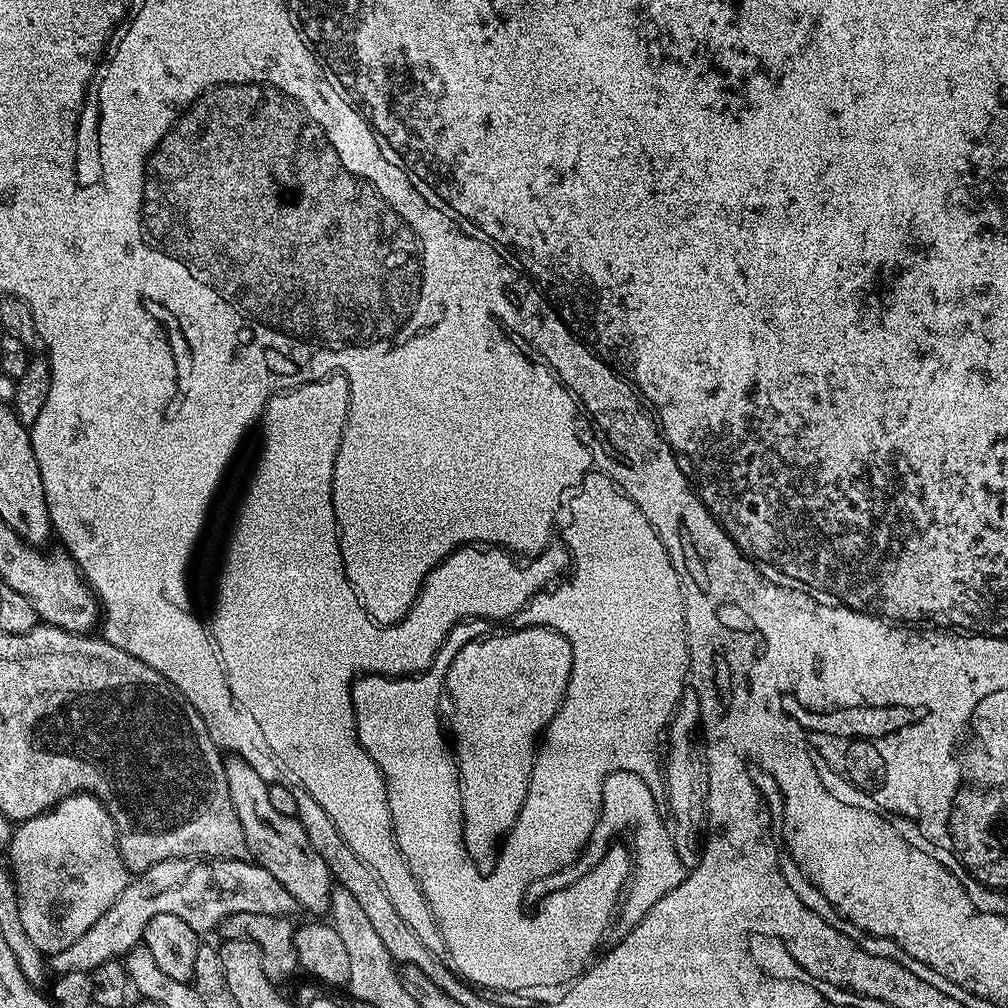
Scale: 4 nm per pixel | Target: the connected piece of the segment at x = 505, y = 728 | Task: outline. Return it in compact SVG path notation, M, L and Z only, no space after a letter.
M520 626L517 632L504 632L501 636L496 637L491 636L491 634L485 635L477 641L476 646L467 646L460 651L448 668L446 696L447 699L452 699L452 728L450 724L450 736L454 741L454 751L462 752L462 758L456 758L456 765L460 768L460 776L466 776L468 788L470 788L470 808L462 808L462 814L464 815L464 845L468 851L468 857L471 858L472 864L476 867L477 873L491 874L497 871L498 865L501 863L502 856L490 856L490 836L492 836L494 828L498 828L496 820L508 820L508 790L512 790L514 796L516 796L516 792L528 790L530 774L536 761L536 749L542 739L536 733L536 728L545 730L548 727L548 723L554 718L556 711L559 710L562 698L566 694L566 686L568 685L571 669L572 651L570 650L570 642L566 638L562 638L562 634L558 634L553 628L539 626Z

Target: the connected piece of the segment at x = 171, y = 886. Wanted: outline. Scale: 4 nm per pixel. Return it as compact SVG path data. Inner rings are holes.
M185 858L167 860L158 862L145 872L139 873L135 878L129 879L122 894L118 894L118 898L110 906L110 910L106 910L106 914L102 914L102 918L98 918L98 922L94 922L94 926L90 926L90 930L86 930L86 934L82 934L82 938L70 942L70 946L66 946L66 950L51 953L47 957L46 963L56 976L71 972L90 974L95 968L106 962L120 960L127 956L128 951L135 944L143 941L146 926L150 926L150 918L155 918L157 914L178 914L178 918L182 918L182 922L186 922L186 926L190 926L198 933L207 934L211 928L212 931L219 929L220 923L226 918L230 918L230 914L274 914L275 916L291 917L292 911L297 911L297 908L294 894L290 894L282 886L282 882L278 882L278 878L274 878L274 874L270 874L270 870L266 870L261 864L257 864L251 859Z

